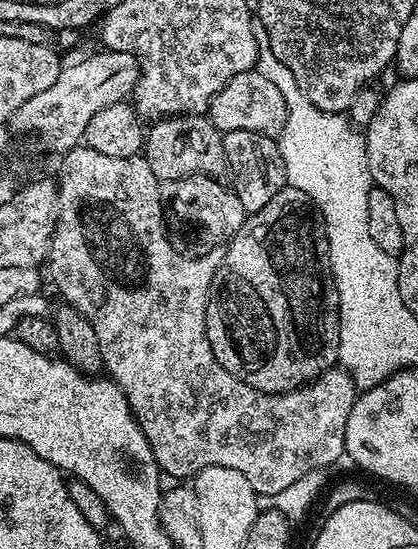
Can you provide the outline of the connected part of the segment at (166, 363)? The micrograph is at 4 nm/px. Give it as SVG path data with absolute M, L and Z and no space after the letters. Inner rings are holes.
M84 145L74 147L62 159L65 160L61 163L61 179L59 178L57 183L55 200L57 225L53 228L53 240L49 242L47 260L49 275L53 278L54 285L61 290L61 295L65 298L62 300L79 313L83 313L83 317L87 317L87 321L91 321L91 325L95 328L95 337L99 337L104 370L107 372L108 378L119 385L123 397L127 397L127 405L137 419L141 432L147 437L147 441L151 445L151 453L162 472L168 478L170 475L173 481L185 481L190 477L196 477L198 473L211 465L223 465L227 469L239 469L239 473L243 473L247 477L247 481L251 481L251 489L255 489L260 496L282 493L283 489L295 484L295 481L299 481L305 474L329 469L329 466L337 458L342 458L345 455L347 417L351 417L351 409L359 394L359 388L348 371L344 369L324 371L312 383L289 391L286 395L268 395L262 391L251 389L251 385L241 383L235 377L231 377L231 373L227 373L227 369L223 369L223 365L219 365L215 353L211 353L211 345L207 341L205 332L209 286L217 272L218 260L216 258L208 259L205 255L199 256L198 259L188 259L187 256L180 255L173 248L173 243L169 240L168 233L165 232L167 211L163 206L161 183L155 177L155 173L151 173L151 165L147 165L147 161L141 155L106 157L104 153L95 153L95 149Z

